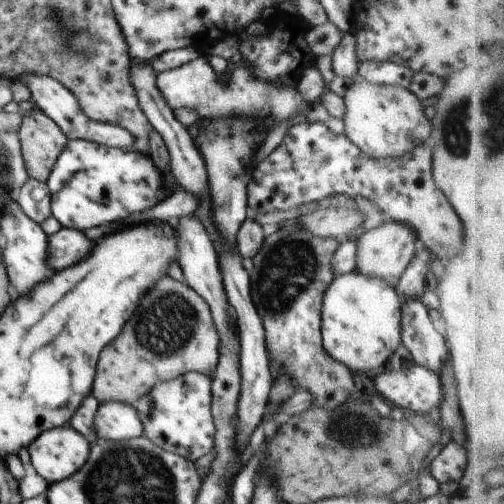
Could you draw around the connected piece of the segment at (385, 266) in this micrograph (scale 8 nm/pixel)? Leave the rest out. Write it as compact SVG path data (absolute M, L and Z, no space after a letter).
M392 221L378 226L373 230L368 230L356 240L357 256L356 256L356 271L367 276L382 278L383 281L388 281L394 284L410 260L415 256L419 246L415 229L406 222Z

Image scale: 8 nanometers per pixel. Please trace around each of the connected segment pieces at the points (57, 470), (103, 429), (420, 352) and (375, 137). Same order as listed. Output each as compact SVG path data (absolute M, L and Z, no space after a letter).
M70 426L43 431L27 449L36 473L42 476L49 486L72 477L78 470L82 469L89 456L89 443L86 438Z
M117 401L99 404L94 427L99 438L112 441L144 436L143 425L135 407Z
M406 299L401 304L401 343L410 352L415 365L431 369L439 374L443 364L450 359L444 334L429 316L430 311L418 299Z
M356 76L356 80L348 85L343 100L345 101L345 116L342 120L345 136L370 159L400 159L412 153L418 146L424 145L424 142L431 137L432 124L426 118L420 100L410 90L401 87L376 86Z

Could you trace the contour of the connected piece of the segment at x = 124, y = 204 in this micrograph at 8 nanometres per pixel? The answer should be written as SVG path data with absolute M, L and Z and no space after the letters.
M81 139L68 140L45 184L50 192L51 214L62 227L78 231L108 224L120 218L128 218L130 214L140 214L142 210L148 210L150 206L154 206L158 198L164 200L166 196L170 196L170 193L163 188L161 171L159 178L157 168L146 154L135 152L132 148L122 150Z

